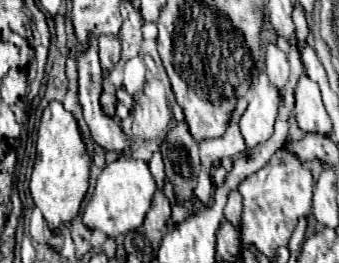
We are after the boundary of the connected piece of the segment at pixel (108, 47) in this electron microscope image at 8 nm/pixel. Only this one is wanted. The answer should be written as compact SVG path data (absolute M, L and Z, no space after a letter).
M99 37L99 61L103 67L103 73L107 75L109 69L119 61L121 55L121 43L117 37Z

